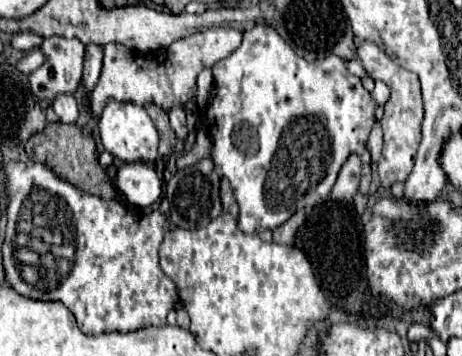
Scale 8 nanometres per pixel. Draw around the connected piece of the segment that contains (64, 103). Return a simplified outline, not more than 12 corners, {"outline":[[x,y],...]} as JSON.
{"outline":[[56,95],[50,107],[62,123],[76,123],[78,103]]}

